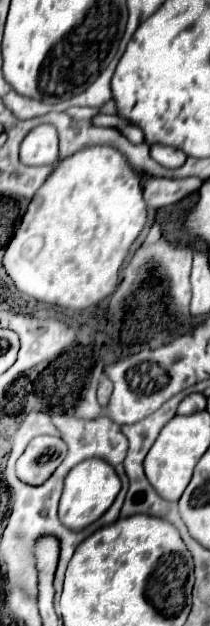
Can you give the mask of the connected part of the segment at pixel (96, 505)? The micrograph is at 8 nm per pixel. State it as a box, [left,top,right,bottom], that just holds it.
[59,459,121,531]

